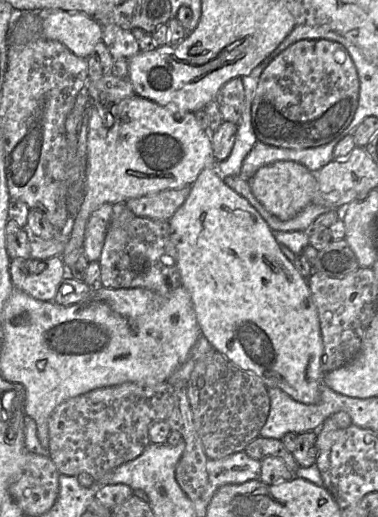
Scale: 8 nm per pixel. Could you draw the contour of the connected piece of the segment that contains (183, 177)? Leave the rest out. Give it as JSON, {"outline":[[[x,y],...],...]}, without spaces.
{"outline":[[[135,94],[112,106],[110,115],[115,122],[107,128],[100,110],[94,104],[89,106],[85,195],[79,211],[68,227],[68,242],[61,256],[65,264],[64,278],[73,278],[70,268],[84,252],[87,223],[95,210],[104,204],[125,204],[133,198],[192,185],[205,168],[215,167],[218,162],[214,157],[210,130],[201,128],[193,112],[187,112],[182,120],[177,120],[170,108]]]}

